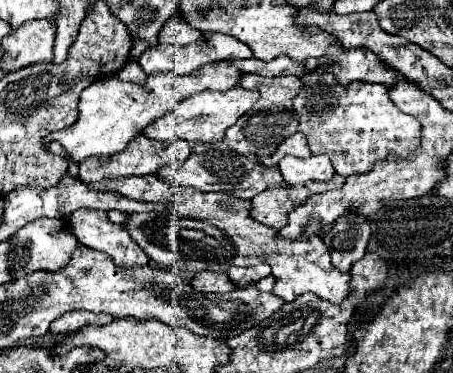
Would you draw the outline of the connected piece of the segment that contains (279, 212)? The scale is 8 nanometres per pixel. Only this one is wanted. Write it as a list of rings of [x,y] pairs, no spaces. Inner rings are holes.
[[[278,187],[258,193],[252,201],[250,215],[268,227],[284,227],[288,223],[288,201],[278,201]]]

